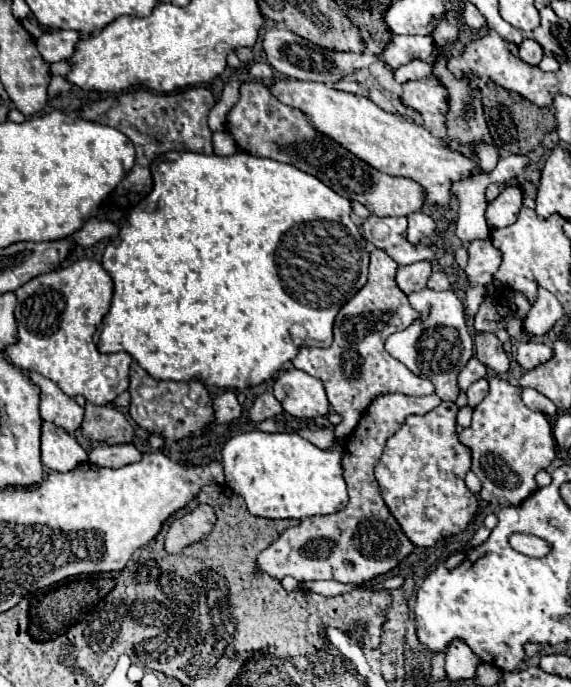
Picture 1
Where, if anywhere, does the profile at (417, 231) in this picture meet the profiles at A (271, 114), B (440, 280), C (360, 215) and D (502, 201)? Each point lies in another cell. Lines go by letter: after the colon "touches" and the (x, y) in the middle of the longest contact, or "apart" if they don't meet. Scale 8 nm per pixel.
A: touches (414, 212)
B: apart
C: apart
D: apart

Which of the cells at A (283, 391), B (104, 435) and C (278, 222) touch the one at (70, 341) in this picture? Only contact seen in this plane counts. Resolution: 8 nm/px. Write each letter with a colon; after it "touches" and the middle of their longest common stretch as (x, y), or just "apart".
A: apart
B: touches (99, 405)
C: touches (105, 315)

